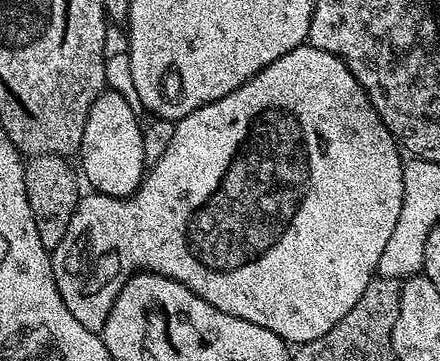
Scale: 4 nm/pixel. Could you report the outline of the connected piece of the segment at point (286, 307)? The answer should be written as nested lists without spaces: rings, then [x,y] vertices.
[[[310,45],[294,47],[279,59],[274,59],[268,67],[261,69],[245,85],[233,89],[225,97],[205,105],[201,109],[193,109],[175,123],[173,141],[169,141],[169,149],[165,149],[165,157],[161,161],[150,164],[144,174],[139,188],[126,199],[109,197],[98,193],[84,194],[75,207],[73,217],[69,221],[69,229],[65,229],[65,237],[51,252],[51,264],[57,281],[57,289],[61,293],[61,301],[65,301],[65,309],[85,325],[85,329],[102,332],[105,321],[109,317],[109,309],[113,309],[113,301],[117,301],[117,293],[129,282],[132,275],[141,271],[152,271],[155,275],[164,275],[176,279],[181,285],[193,289],[201,301],[209,301],[213,309],[221,309],[221,313],[229,313],[233,317],[241,317],[241,321],[253,321],[253,325],[261,325],[277,337],[287,340],[288,344],[308,343],[333,329],[357,300],[365,293],[365,285],[376,278],[381,261],[381,252],[389,241],[397,225],[397,217],[401,217],[401,201],[403,200],[403,165],[405,159],[401,148],[395,142],[389,128],[381,121],[377,109],[369,101],[367,92],[349,73],[349,69],[333,53],[325,53],[325,49],[317,49]]]

